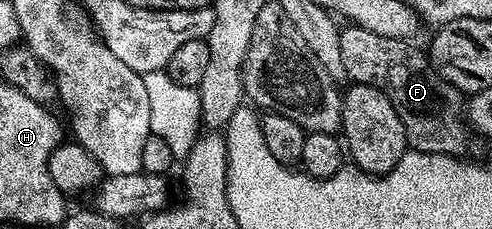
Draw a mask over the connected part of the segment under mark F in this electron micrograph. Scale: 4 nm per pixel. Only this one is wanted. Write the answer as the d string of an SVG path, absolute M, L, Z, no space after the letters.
M347 26L339 33L341 38L341 62L347 71L347 80L373 86L393 102L393 110L397 110L397 118L401 118L401 126L405 126L405 138L408 149L429 154L445 154L462 157L467 148L467 132L469 125L465 119L465 96L458 92L449 82L445 82L431 67L430 59L423 56L407 40L385 38L356 26Z

